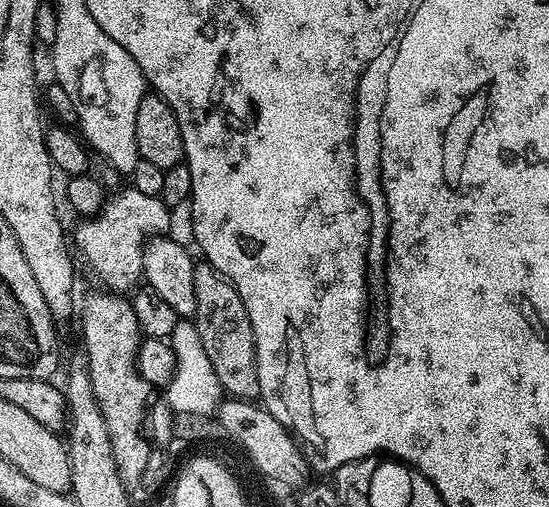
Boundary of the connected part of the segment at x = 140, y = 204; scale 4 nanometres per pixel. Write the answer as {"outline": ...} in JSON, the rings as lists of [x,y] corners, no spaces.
{"outline":[[[130,185],[124,186],[124,191],[119,191],[115,196],[108,198],[98,215],[93,215],[82,220],[83,223],[76,229],[75,235],[73,231],[73,247],[76,252],[78,250],[83,254],[83,259],[87,262],[87,267],[104,283],[106,290],[111,293],[131,293],[140,286],[143,276],[143,256],[135,253],[135,255],[119,255],[119,243],[123,247],[142,248],[152,236],[166,236],[171,230],[172,208],[167,207],[163,200],[157,195],[146,195],[141,193]]]}

